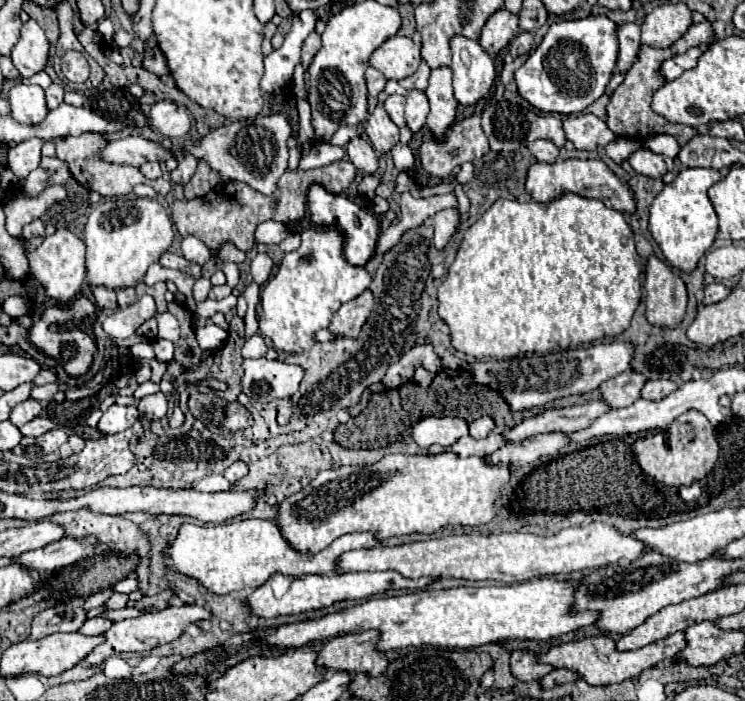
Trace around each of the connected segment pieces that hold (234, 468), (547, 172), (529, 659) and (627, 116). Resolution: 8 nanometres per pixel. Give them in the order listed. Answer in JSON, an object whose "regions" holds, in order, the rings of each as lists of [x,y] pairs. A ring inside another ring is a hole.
{"regions":[[[[236,461],[236,463],[232,463],[232,465],[224,471],[224,477],[226,477],[230,483],[236,483],[236,481],[240,481],[246,473],[248,473],[246,463],[244,463],[244,461]]],[[[564,159],[556,163],[532,163],[526,171],[526,191],[530,197],[538,203],[548,203],[552,199],[558,199],[562,193],[576,193],[576,195],[588,195],[598,197],[604,201],[606,207],[616,209],[620,213],[634,213],[636,203],[626,183],[620,183],[620,179],[602,163],[600,159]]],[[[512,651],[510,653],[510,673],[518,681],[540,681],[546,673],[550,673],[550,665],[538,663],[538,657],[530,651]]],[[[708,21],[704,23],[698,23],[698,25],[692,25],[686,35],[682,35],[682,39],[678,39],[672,47],[666,47],[666,49],[656,49],[656,47],[648,47],[648,45],[642,45],[640,47],[640,53],[638,53],[638,59],[634,61],[632,69],[626,73],[624,81],[618,85],[618,89],[614,91],[614,95],[610,97],[610,103],[606,107],[606,123],[608,127],[618,135],[618,137],[630,137],[630,139],[638,139],[638,141],[646,141],[648,137],[652,135],[660,135],[660,133],[666,133],[666,135],[672,135],[676,137],[676,141],[680,145],[686,145],[686,141],[690,141],[690,137],[694,137],[698,131],[694,127],[688,127],[688,125],[676,125],[676,123],[670,123],[666,121],[664,117],[656,115],[652,109],[650,109],[650,101],[652,101],[652,95],[666,83],[662,81],[662,75],[658,73],[662,61],[678,55],[678,53],[684,53],[688,51],[690,47],[696,47],[696,45],[702,45],[702,43],[708,43],[714,39],[714,31],[712,31],[712,25]]]]}

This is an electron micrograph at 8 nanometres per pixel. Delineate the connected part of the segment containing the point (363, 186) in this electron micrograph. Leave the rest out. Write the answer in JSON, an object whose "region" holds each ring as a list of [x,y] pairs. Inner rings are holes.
{"region":[[[374,175],[365,176],[360,183],[358,184],[358,192],[369,198],[370,200],[374,199],[374,191],[379,185],[380,181]]]}

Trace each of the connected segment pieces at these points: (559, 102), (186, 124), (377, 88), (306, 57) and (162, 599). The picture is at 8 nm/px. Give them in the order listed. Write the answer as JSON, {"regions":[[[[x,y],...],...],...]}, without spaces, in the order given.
{"regions":[[[[606,15],[578,21],[558,21],[550,27],[538,49],[514,73],[518,93],[544,113],[572,115],[594,103],[608,85],[618,57],[616,25]]],[[[158,101],[148,115],[152,127],[166,137],[184,137],[190,129],[190,115],[186,107],[178,107],[172,101]]],[[[368,67],[366,69],[366,83],[368,83],[368,93],[370,95],[378,95],[386,85],[386,77],[378,69]]],[[[314,31],[314,33],[310,33],[310,35],[306,37],[306,41],[304,41],[304,45],[302,45],[302,65],[304,65],[306,71],[308,71],[308,67],[310,67],[310,61],[312,61],[314,55],[318,53],[318,49],[320,49],[320,35]]],[[[162,591],[162,593],[158,593],[158,595],[152,595],[152,597],[142,597],[140,601],[136,601],[134,603],[134,607],[136,609],[140,609],[140,611],[162,611],[164,607],[168,607],[168,601],[172,599],[172,591]]]]}

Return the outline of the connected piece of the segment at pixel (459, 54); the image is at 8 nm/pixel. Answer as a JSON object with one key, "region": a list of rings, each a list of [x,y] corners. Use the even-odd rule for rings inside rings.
{"region":[[[462,35],[453,37],[450,48],[454,99],[462,105],[474,105],[492,89],[496,79],[494,61],[478,41]]]}

